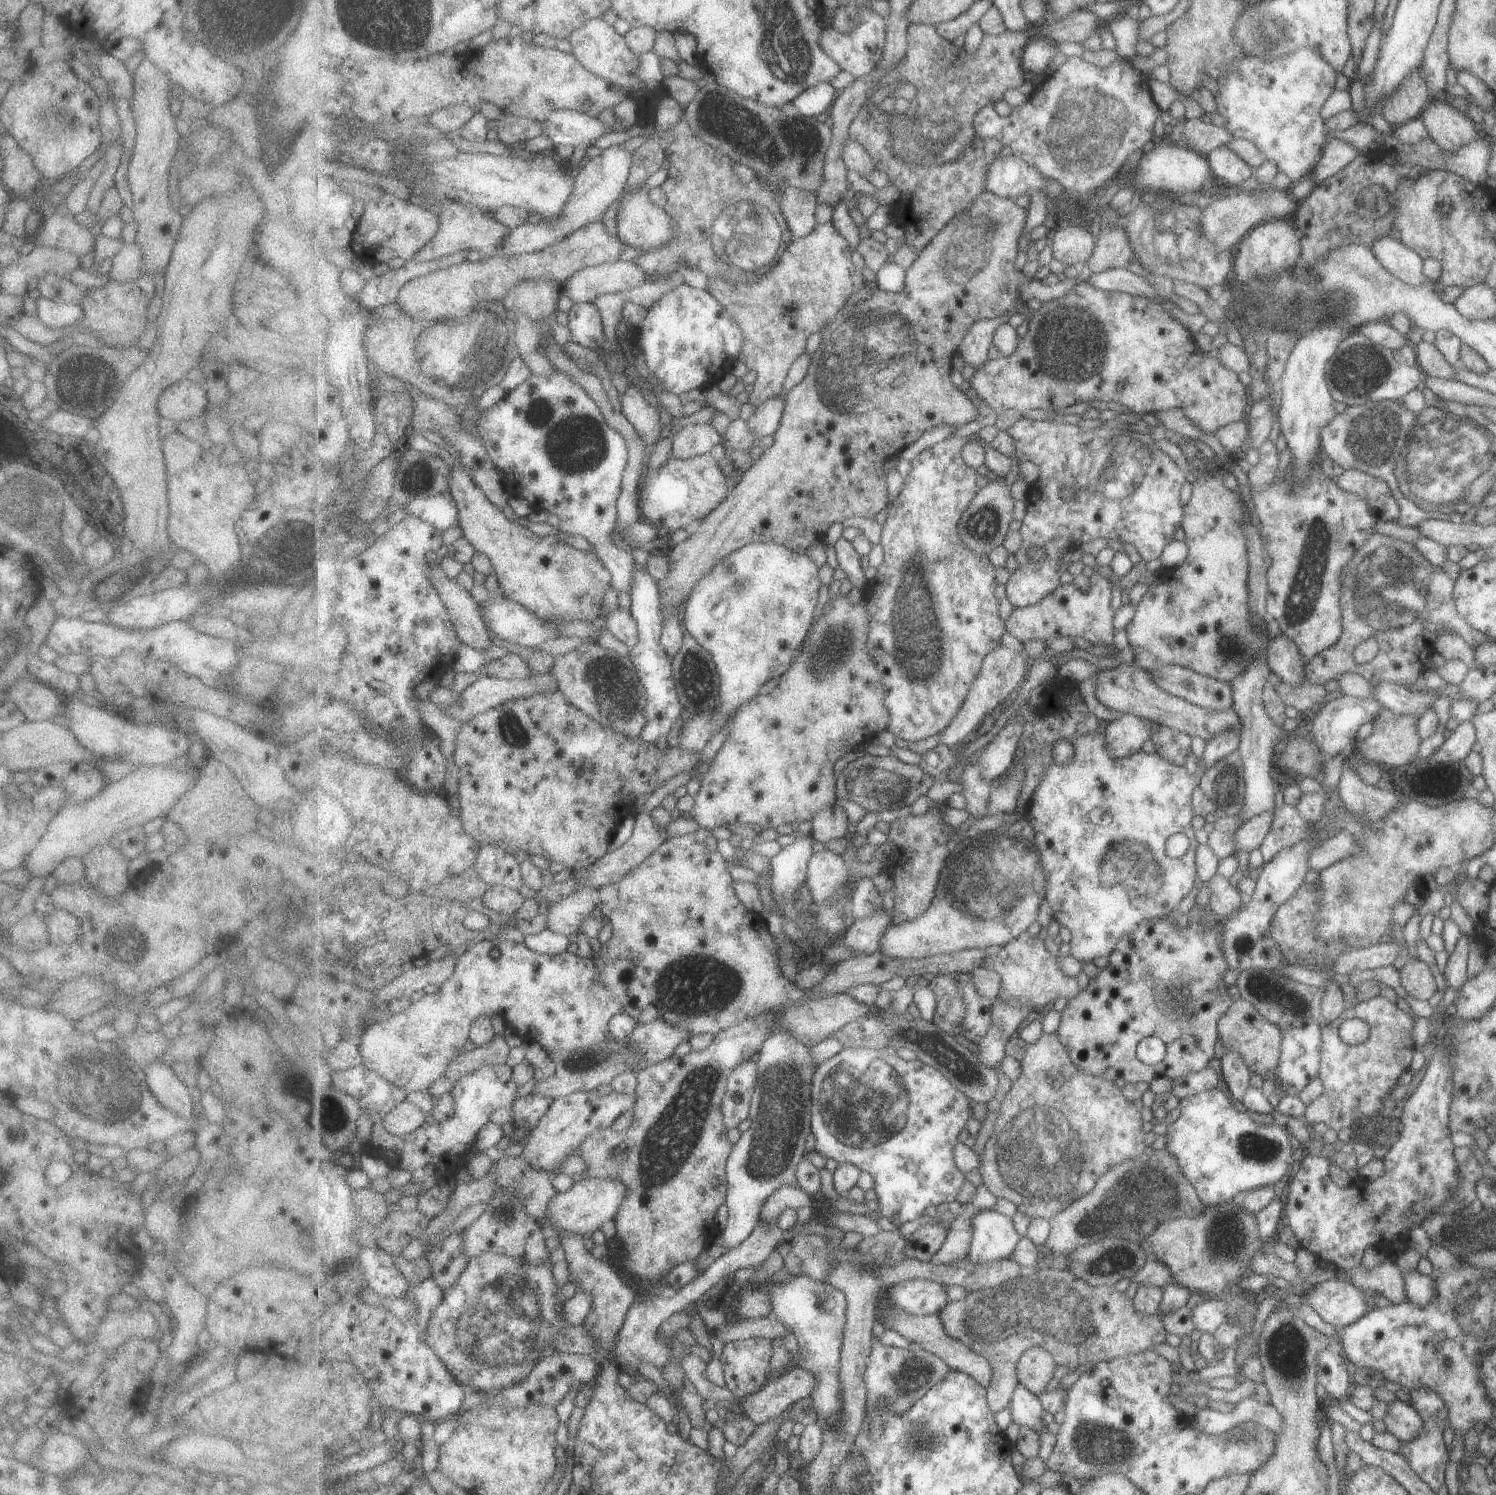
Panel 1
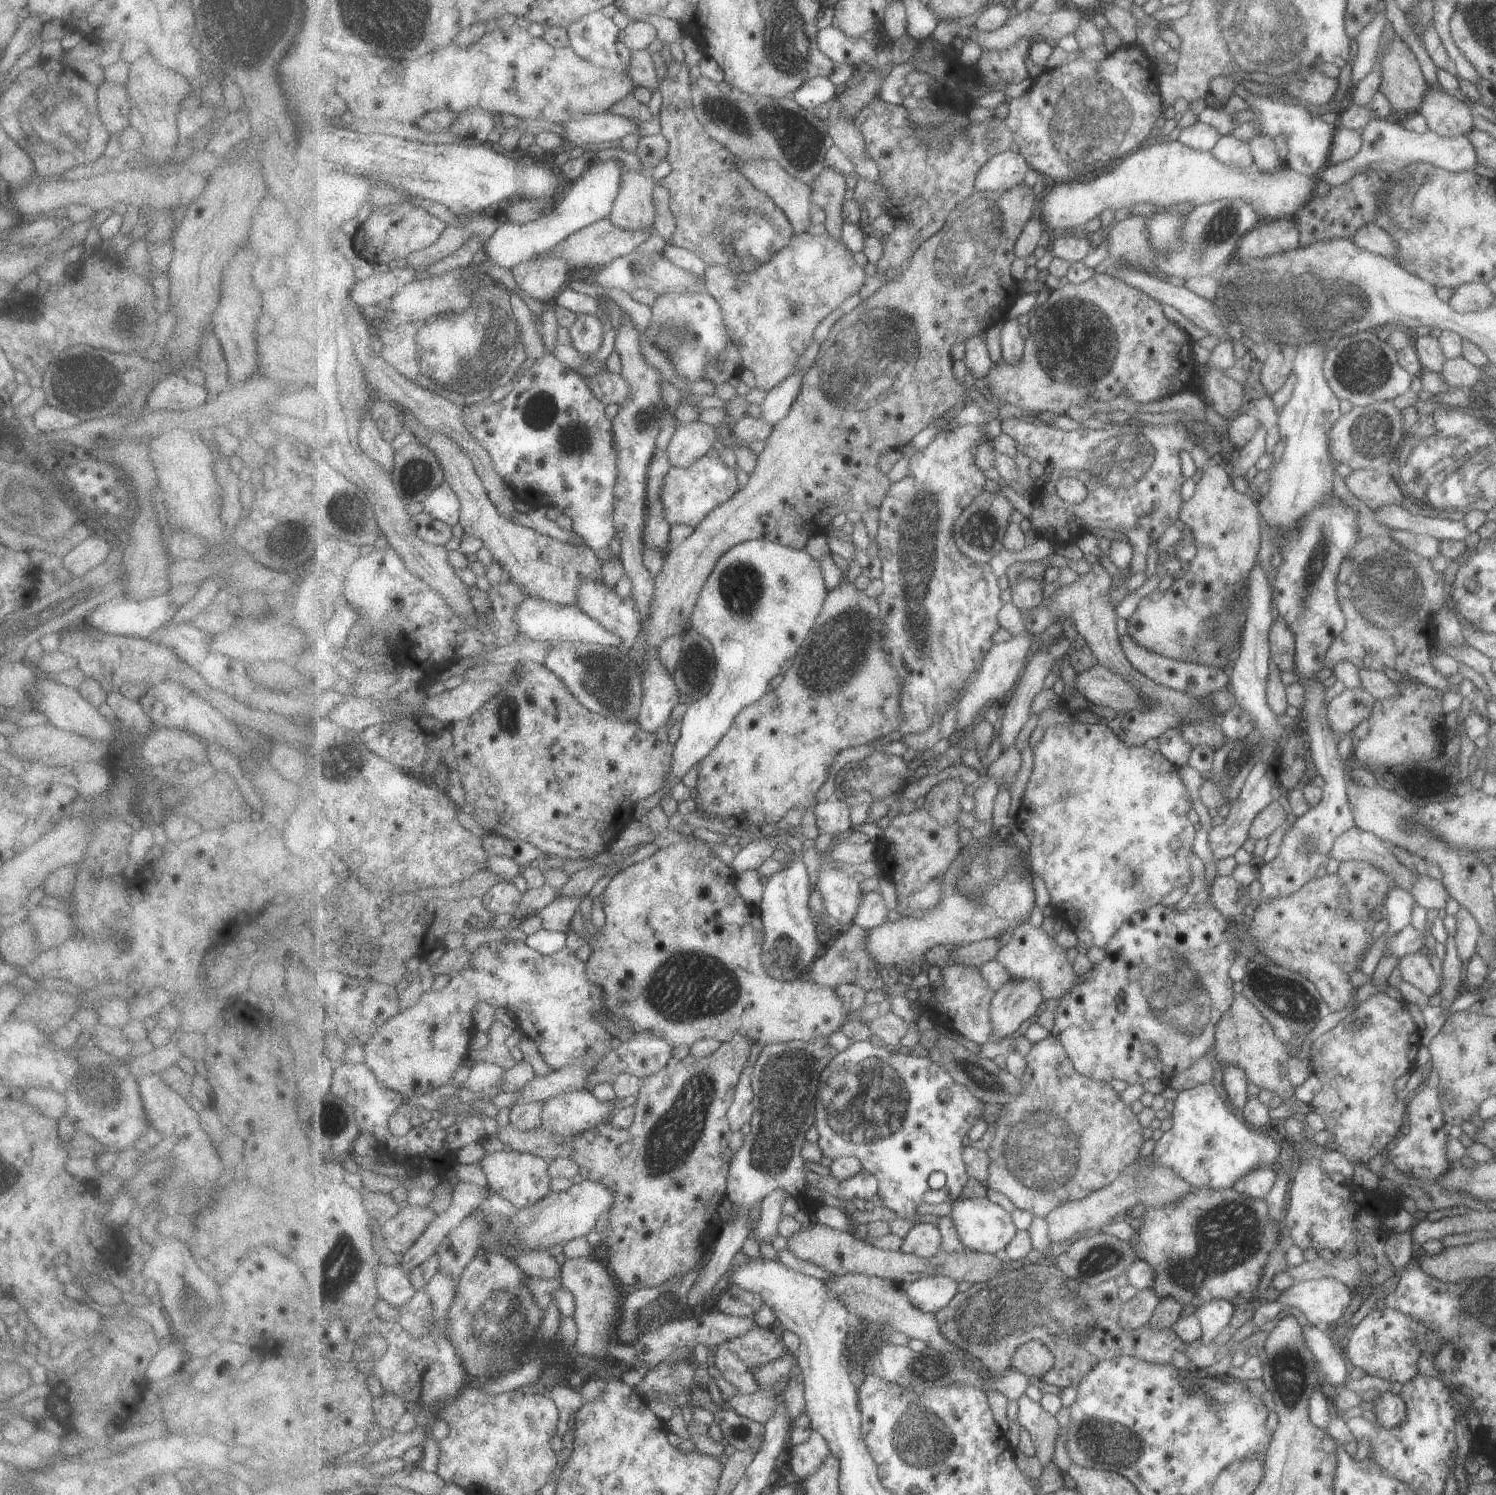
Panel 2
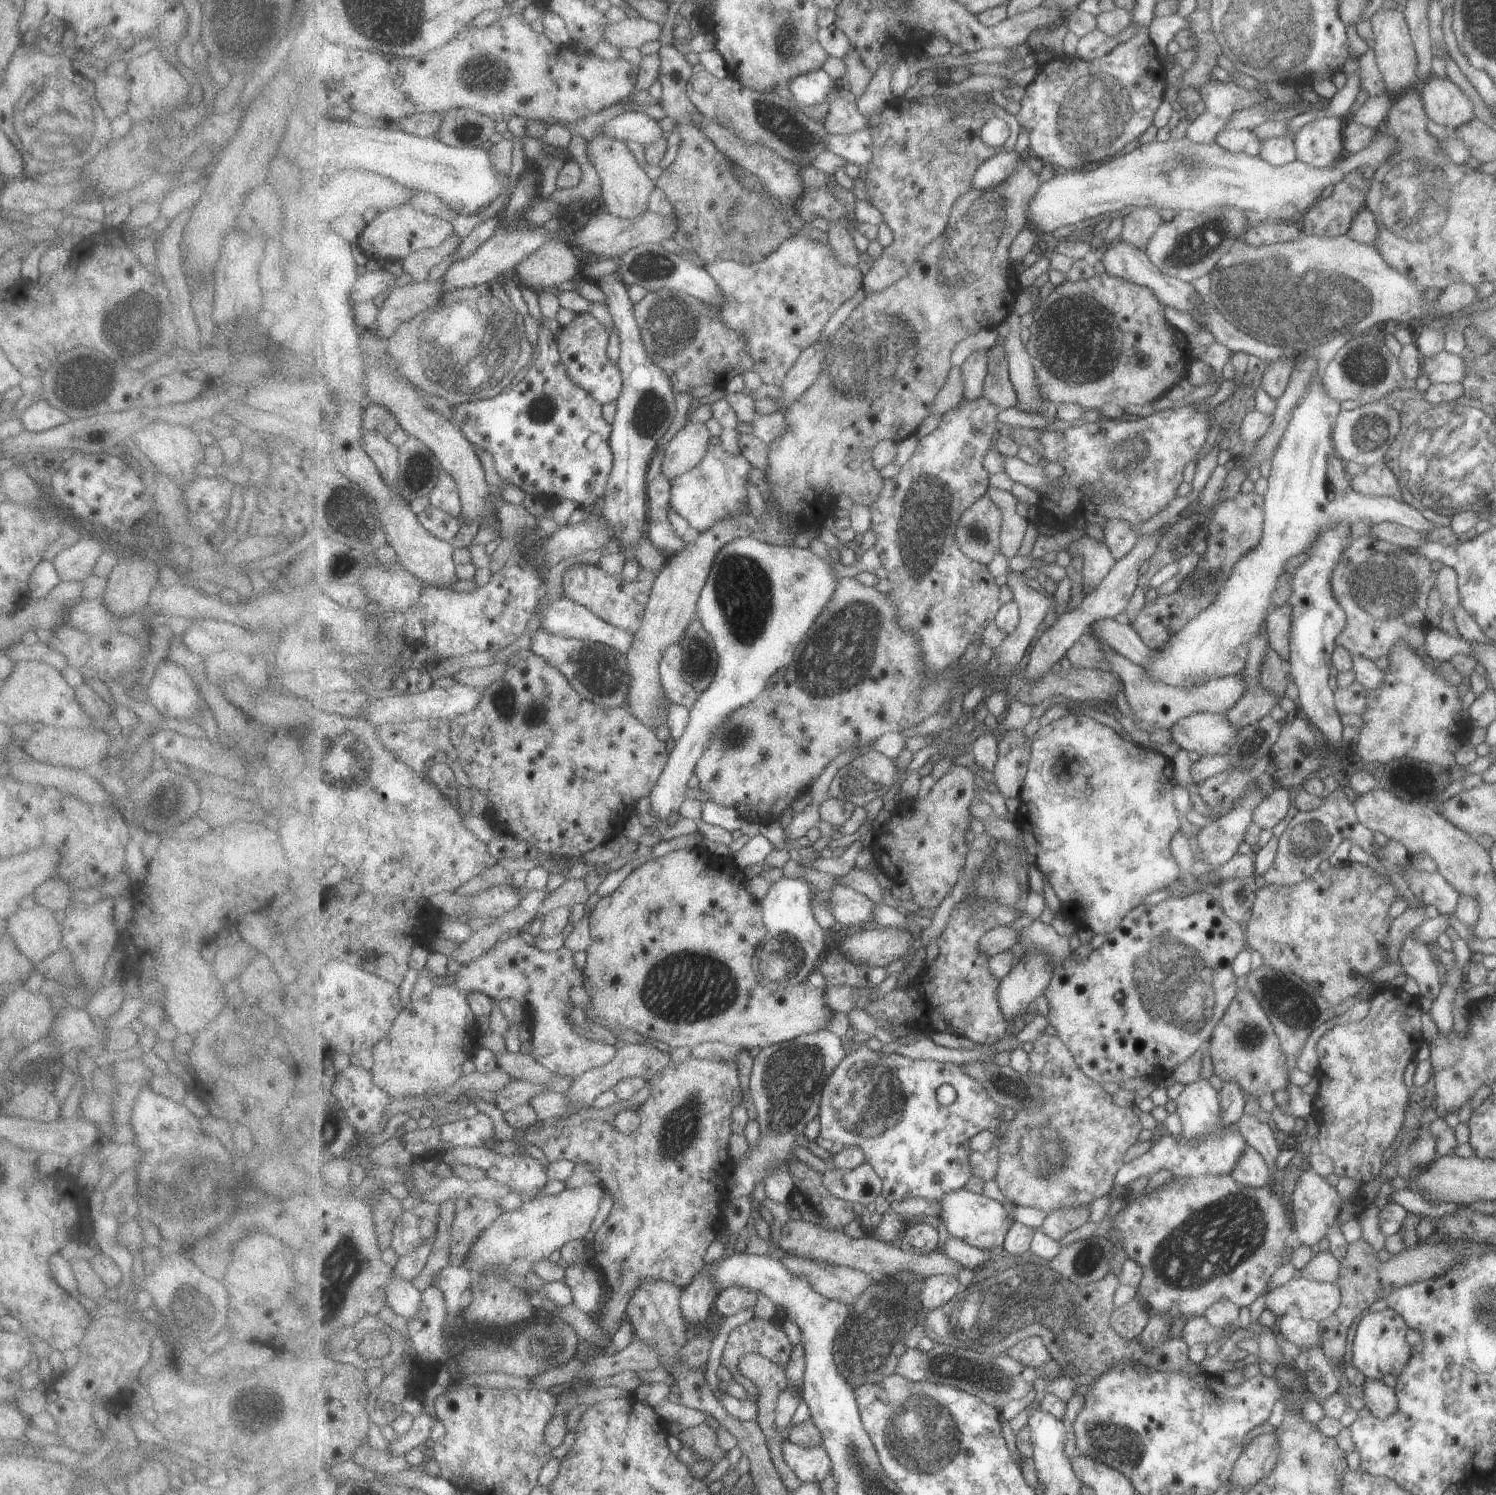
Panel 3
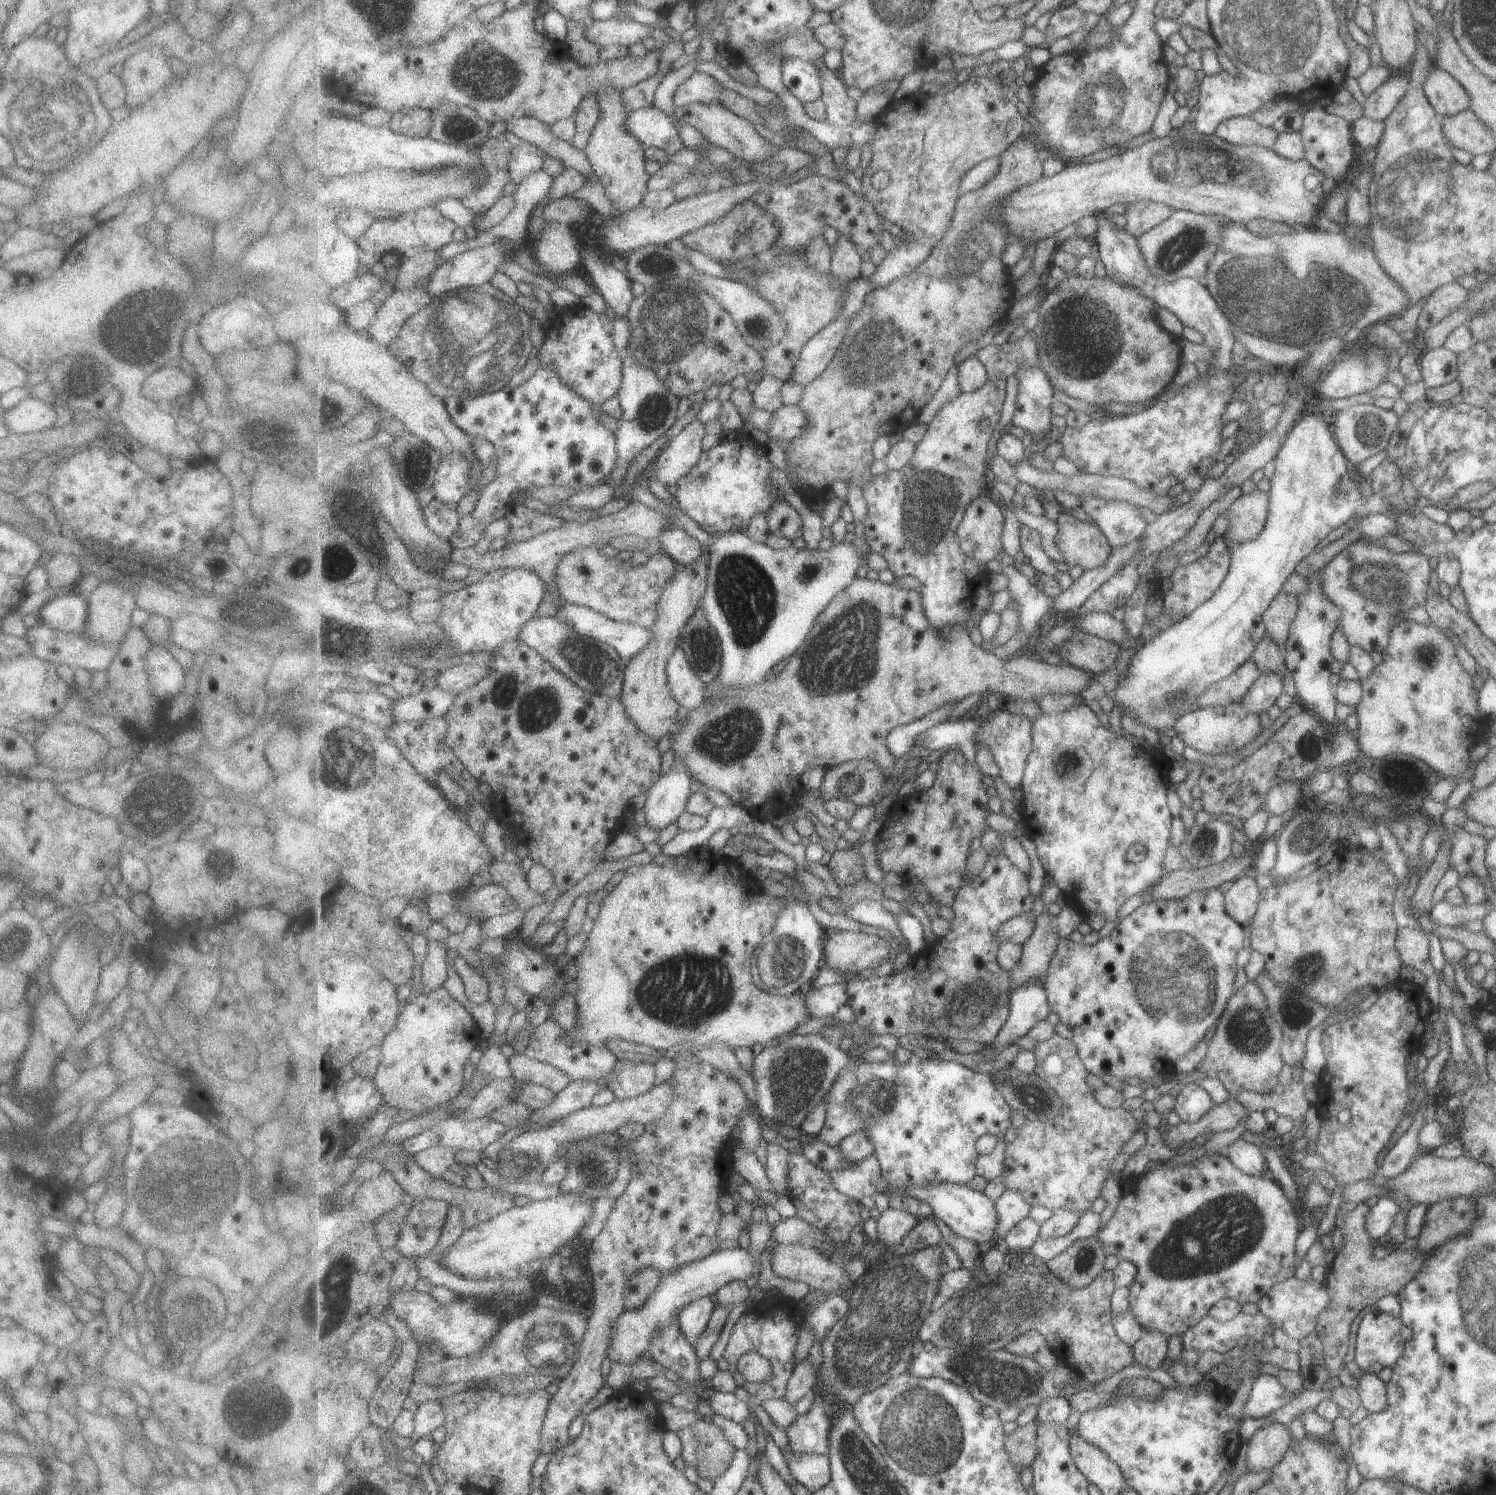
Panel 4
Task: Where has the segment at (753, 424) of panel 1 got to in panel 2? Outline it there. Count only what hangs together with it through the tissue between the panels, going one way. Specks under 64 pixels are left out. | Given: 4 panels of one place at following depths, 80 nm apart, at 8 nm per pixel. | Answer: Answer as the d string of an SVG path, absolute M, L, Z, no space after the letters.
M812 368L807 371L796 371L771 390L762 404L763 421L769 422L775 428L793 411L796 401L802 394L805 378Z

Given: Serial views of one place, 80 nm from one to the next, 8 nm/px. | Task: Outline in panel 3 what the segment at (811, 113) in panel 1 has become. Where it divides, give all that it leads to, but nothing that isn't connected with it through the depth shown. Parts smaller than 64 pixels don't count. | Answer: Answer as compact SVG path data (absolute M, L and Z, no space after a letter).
M824 68L802 73L789 84L795 100L802 106L818 106L836 89L837 80Z

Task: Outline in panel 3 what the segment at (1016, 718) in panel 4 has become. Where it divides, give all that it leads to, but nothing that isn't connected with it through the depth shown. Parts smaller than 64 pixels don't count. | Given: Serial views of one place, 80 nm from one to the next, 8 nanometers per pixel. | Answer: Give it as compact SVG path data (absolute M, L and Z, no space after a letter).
M1024 729L1005 731L1005 737L999 742L995 774L997 786L1006 798L1021 796L1032 759L1033 745L1028 744Z

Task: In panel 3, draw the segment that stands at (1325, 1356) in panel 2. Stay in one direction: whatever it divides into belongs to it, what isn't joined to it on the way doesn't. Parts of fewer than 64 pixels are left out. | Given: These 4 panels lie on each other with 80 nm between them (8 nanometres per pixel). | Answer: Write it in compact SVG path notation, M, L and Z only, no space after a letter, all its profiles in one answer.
M1290 1314L1282 1317L1279 1330L1290 1342L1307 1349L1321 1344L1319 1322Z

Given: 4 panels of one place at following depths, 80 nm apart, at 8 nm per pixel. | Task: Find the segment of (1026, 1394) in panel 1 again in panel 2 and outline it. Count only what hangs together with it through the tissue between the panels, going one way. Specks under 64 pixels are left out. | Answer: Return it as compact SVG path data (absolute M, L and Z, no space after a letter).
M1024 1395L1020 1399L1018 1421L1030 1429L1036 1446L1036 1454L1044 1466L1052 1464L1056 1458L1056 1442L1060 1436L1060 1422L1055 1412L1049 1412L1041 1402L1036 1402Z

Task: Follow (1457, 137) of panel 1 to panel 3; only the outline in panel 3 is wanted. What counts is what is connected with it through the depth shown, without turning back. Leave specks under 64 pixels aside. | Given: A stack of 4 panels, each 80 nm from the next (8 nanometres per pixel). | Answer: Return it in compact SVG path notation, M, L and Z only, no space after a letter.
M1431 75L1420 88L1429 120L1443 124L1449 132L1474 118L1474 105L1448 77Z

